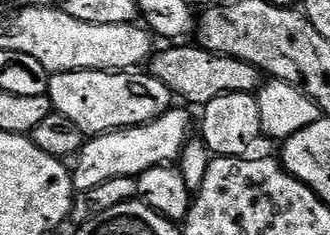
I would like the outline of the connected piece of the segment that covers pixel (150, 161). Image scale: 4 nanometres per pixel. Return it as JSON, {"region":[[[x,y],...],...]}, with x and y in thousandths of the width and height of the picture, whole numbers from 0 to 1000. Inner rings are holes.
{"region":[[[533,460],[442,528],[358,545],[348,562],[318,562],[306,579],[261,591],[230,685],[233,719],[224,711],[215,732],[224,821],[288,809],[288,791],[312,791],[312,774],[336,774],[336,757],[412,757],[461,715],[521,702],[545,668],[564,596],[579,579],[573,494],[558,477],[564,464]]]}

